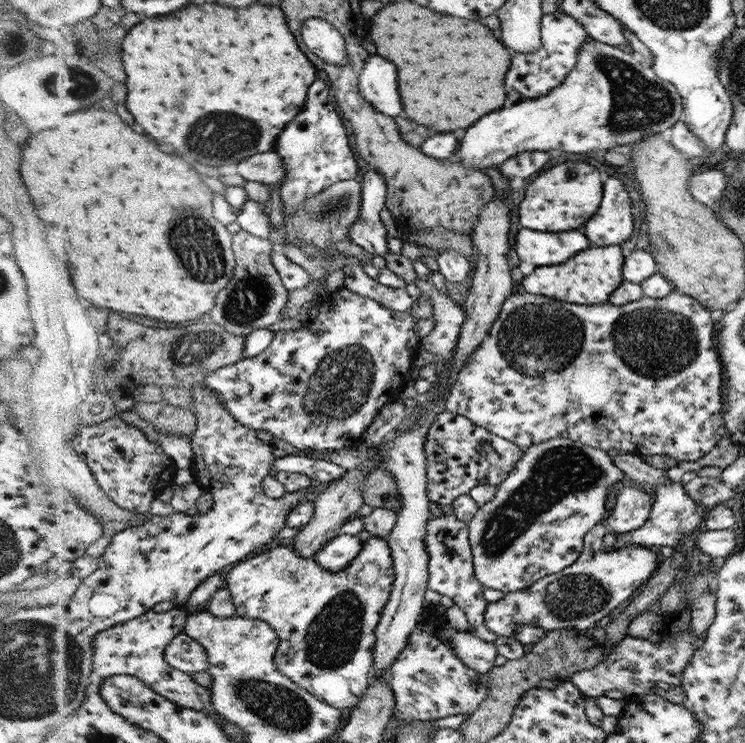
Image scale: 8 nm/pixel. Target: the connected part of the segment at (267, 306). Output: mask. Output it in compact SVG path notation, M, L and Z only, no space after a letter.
M242 228L234 235L234 250L238 258L235 277L228 288L220 292L217 306L209 316L225 330L247 338L254 330L270 328L284 318L291 302L291 290L284 286L284 280L272 262L274 246L270 239L258 237Z

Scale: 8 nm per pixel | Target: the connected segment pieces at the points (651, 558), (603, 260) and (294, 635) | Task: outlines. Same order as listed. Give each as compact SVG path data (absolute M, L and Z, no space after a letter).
M604 524L594 525L586 535L586 544L584 545L582 556L575 565L568 566L568 569L535 581L530 587L522 590L516 590L511 593L505 593L506 596L498 602L488 604L484 612L484 622L490 631L506 637L514 636L516 627L522 623L532 626L542 627L542 629L551 631L558 629L573 628L584 631L584 628L594 627L598 620L604 616L610 615L614 608L624 604L634 596L634 592L654 574L658 568L658 556L652 552L652 548L640 546L628 546L619 550L606 551L602 543L604 536Z
M620 245L606 248L588 248L575 254L572 262L564 262L564 266L542 266L532 274L524 276L519 286L522 292L530 294L548 294L550 298L580 305L598 305L610 302L611 294L623 282L622 264L624 256Z
M372 535L363 544L362 553L340 573L326 571L315 561L304 560L288 543L227 570L227 586L237 613L272 623L279 631L282 644L276 654L276 665L280 671L304 690L311 691L316 698L340 709L358 705L368 689L375 662L375 631L383 619L394 583L394 558L390 545L387 539Z

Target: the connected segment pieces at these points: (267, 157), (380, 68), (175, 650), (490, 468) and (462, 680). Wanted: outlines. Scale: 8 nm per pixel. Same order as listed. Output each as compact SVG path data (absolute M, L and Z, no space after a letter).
M276 150L246 158L238 164L238 170L247 180L260 182L268 189L276 188L281 194L288 180L288 165Z
M369 56L359 77L360 95L381 114L392 118L402 112L396 84L396 66L382 58Z
M185 632L176 636L167 650L167 659L177 670L188 674L208 672L210 654L203 644Z
M444 411L432 422L424 438L426 473L428 473L428 498L441 507L452 504L460 495L470 494L480 485L497 487L510 476L511 471L523 458L520 445L492 434L485 427L468 417Z
M418 624L389 669L389 686L394 693L394 719L412 723L458 714L470 715L488 697L488 682L486 673L464 665L462 659L456 657L440 638Z

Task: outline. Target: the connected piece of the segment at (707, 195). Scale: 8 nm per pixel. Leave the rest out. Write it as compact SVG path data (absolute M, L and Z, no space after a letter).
M712 166L704 172L692 175L688 191L700 203L707 204L712 210L717 211L717 203L726 198L723 196L726 185L728 185L726 174Z

